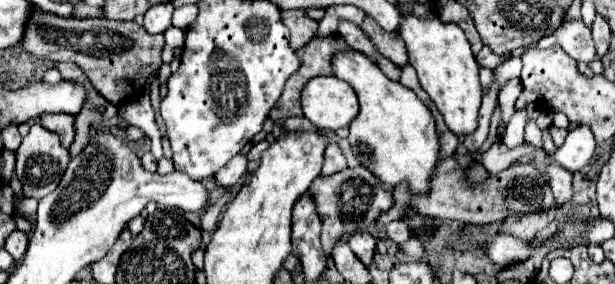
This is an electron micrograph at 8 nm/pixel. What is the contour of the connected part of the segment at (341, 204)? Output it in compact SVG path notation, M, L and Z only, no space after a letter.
M364 166L346 168L332 176L318 176L310 186L310 196L316 204L316 212L322 220L320 242L322 242L326 256L330 256L332 246L338 240L348 238L356 232L372 232L378 216L382 212L390 210L390 206L392 206L392 192L386 190L380 184L380 180Z

